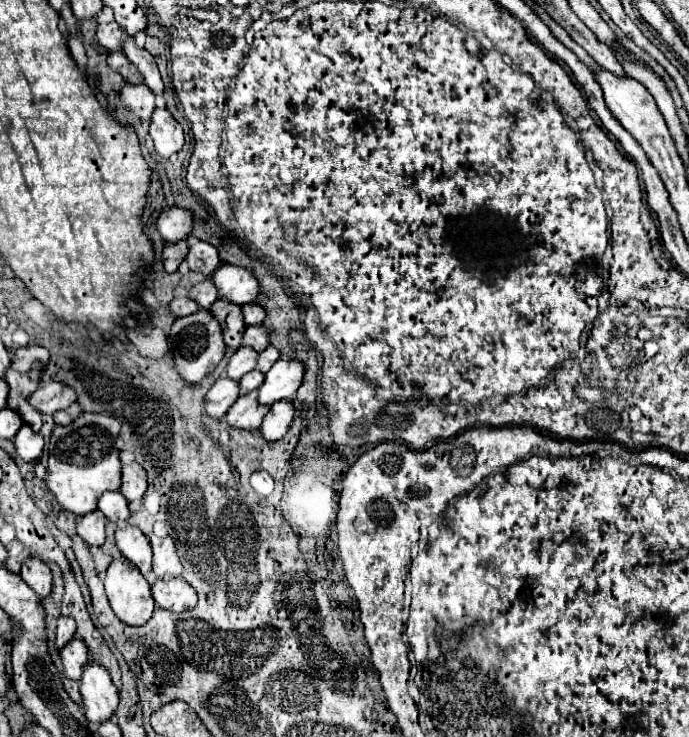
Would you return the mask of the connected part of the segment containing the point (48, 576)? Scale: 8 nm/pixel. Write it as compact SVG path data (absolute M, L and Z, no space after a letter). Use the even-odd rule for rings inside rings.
M26 559L20 571L20 577L28 583L28 587L32 587L32 591L36 591L38 599L46 599L50 595L52 589L52 573L48 569L46 563L42 563L40 559Z

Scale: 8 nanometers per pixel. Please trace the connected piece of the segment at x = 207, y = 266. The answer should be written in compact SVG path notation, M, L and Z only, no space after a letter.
M196 241L196 243L190 245L186 261L188 261L188 267L192 271L200 271L206 277L220 265L216 247L210 245L210 243L204 243L204 241Z

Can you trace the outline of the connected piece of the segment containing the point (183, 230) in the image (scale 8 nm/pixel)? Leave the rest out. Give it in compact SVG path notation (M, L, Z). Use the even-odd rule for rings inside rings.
M172 207L160 213L156 227L166 243L176 243L192 231L192 213L180 207Z

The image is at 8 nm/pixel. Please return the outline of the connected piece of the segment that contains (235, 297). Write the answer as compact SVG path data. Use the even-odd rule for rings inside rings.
M234 265L218 267L212 275L212 283L216 285L218 295L230 303L246 305L256 301L258 281L250 271L242 267L234 267Z

